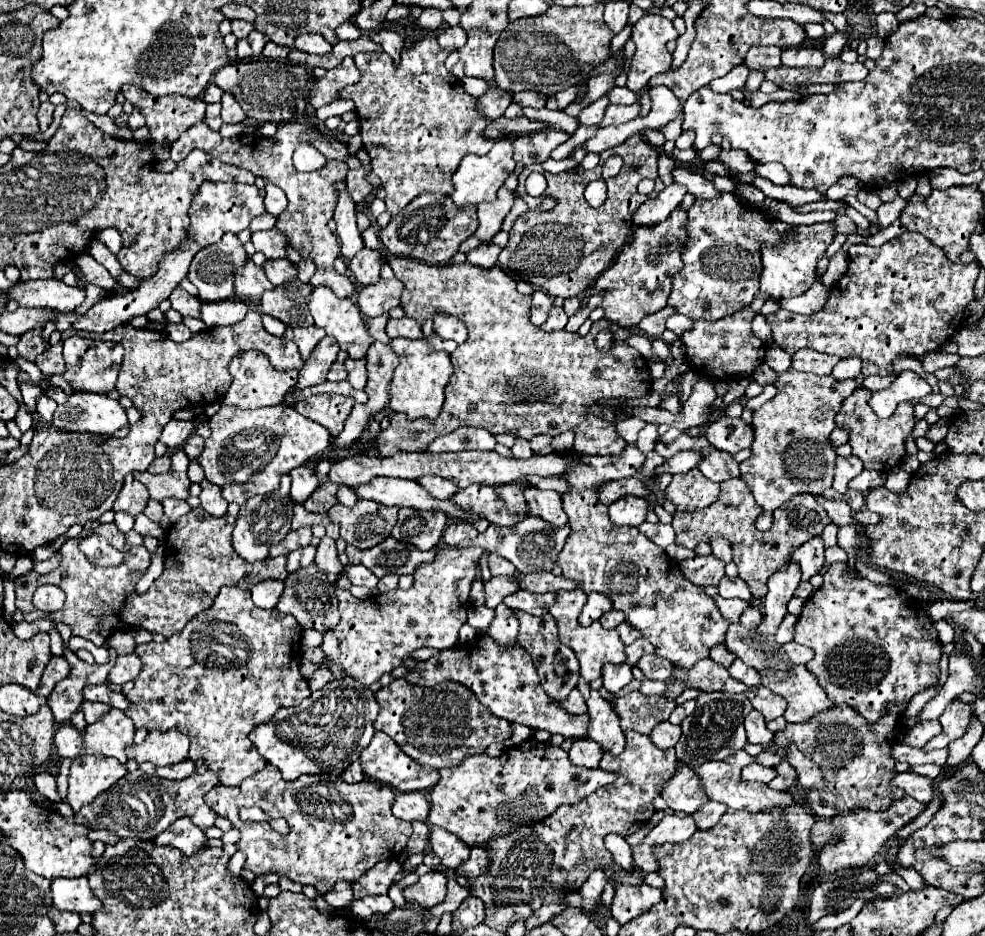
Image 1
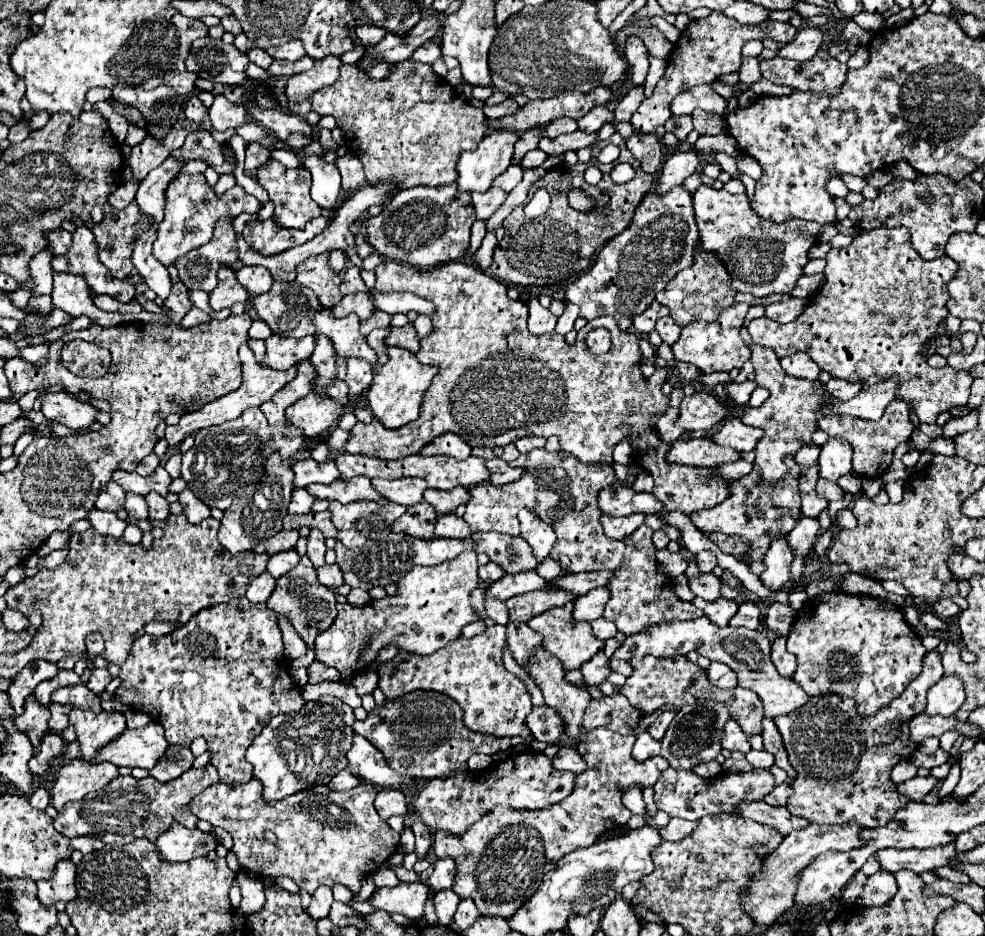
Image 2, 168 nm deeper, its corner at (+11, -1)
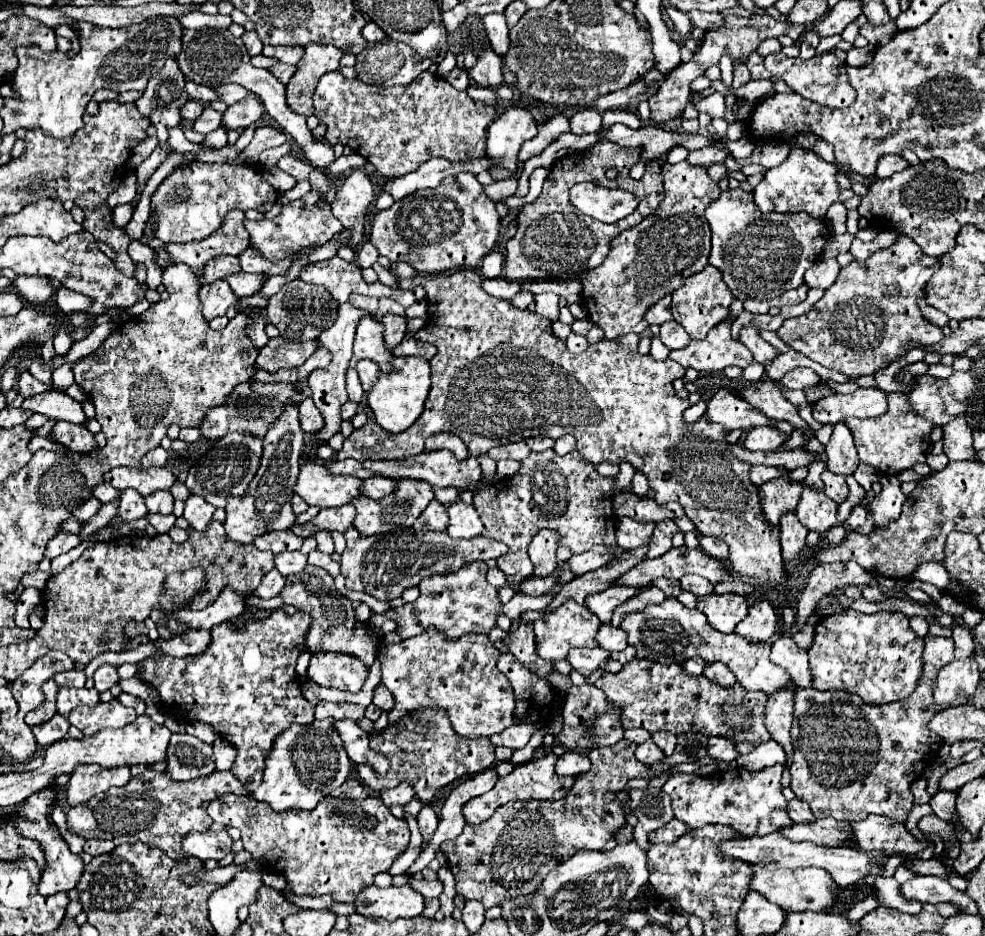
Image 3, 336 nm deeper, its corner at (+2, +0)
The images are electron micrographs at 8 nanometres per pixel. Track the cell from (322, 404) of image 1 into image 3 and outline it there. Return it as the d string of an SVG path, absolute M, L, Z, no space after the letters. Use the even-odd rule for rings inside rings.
M306 398L298 404L298 410L300 410L300 424L302 424L302 430L306 434L314 434L318 430L322 430L324 426L324 418L320 414L320 410L314 406L314 400L312 398Z

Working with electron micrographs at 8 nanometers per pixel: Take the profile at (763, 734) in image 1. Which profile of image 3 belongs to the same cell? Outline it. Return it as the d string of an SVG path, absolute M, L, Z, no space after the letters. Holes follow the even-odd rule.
M720 736L708 738L706 750L708 750L708 756L714 758L714 760L726 760L726 762L732 762L732 760L738 758L736 746L734 746L730 740L720 738Z

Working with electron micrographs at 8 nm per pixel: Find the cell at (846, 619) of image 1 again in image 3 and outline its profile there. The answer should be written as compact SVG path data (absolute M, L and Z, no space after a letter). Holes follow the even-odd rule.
M846 610L822 618L814 630L814 644L808 650L810 670L814 676L812 686L818 690L846 690L858 694L868 704L890 704L912 694L922 676L922 652L924 640L908 624L908 616L902 612L876 612L862 614L858 610Z

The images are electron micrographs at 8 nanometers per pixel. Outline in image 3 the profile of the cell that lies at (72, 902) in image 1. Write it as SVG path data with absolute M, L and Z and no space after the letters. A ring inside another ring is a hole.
M48 786L46 790L40 790L38 794L32 794L30 798L26 798L26 802L22 806L14 806L10 810L10 814L18 814L18 822L16 822L18 832L24 838L34 838L42 846L42 852L46 854L46 870L42 870L42 878L38 884L38 890L42 896L50 896L50 894L56 894L62 890L72 890L76 886L82 870L84 870L82 858L68 850L68 844L62 840L62 836L54 828L54 822L50 820L52 808L56 806L56 800L58 800L56 788Z

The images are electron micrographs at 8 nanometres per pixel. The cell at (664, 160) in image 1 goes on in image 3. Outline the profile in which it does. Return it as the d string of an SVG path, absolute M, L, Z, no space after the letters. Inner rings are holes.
M614 124L604 138L626 148L640 148L646 160L660 160L674 146L684 146L686 150L692 152L692 150L712 146L716 142L712 136L702 136L702 134L666 132L658 126L642 126L638 130L632 130L624 124Z

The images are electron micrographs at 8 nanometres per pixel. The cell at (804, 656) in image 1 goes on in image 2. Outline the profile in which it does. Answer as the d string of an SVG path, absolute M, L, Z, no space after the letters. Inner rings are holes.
M777 637L773 641L773 645L771 645L771 659L773 659L777 671L781 675L785 675L785 677L791 677L795 673L795 669L797 669L795 655L785 649L785 637Z

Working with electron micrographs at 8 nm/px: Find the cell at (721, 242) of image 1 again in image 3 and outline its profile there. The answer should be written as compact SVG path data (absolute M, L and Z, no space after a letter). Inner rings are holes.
M706 266L702 272L686 278L684 284L672 294L672 316L676 322L684 326L684 330L690 334L692 340L702 340L712 330L712 326L716 326L726 318L728 306L732 302L734 296L724 284L720 270L716 270L714 266Z

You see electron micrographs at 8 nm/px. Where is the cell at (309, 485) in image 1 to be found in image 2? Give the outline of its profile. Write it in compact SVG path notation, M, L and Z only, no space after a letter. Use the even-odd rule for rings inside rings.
M305 459L293 465L293 487L307 487L311 483L333 483L339 477L335 461L329 459L327 463L317 463L313 459Z

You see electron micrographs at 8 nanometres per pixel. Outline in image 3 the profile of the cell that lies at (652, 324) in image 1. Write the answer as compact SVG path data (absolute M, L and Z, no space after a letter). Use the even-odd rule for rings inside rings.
M664 296L660 302L656 302L652 308L648 308L646 312L646 322L648 324L664 324L668 320L672 320L672 312L670 312L670 304L672 304L672 296Z

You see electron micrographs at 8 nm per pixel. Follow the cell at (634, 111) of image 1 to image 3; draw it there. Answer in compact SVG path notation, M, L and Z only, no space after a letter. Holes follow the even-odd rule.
M586 108L586 110L578 110L570 116L570 132L572 134L594 134L600 130L600 122L602 122L602 116L600 112L592 110L592 108Z

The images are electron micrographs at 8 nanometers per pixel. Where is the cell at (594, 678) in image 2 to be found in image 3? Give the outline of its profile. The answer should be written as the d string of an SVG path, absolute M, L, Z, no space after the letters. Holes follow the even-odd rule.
M574 648L574 650L570 650L566 660L570 662L570 666L576 672L588 676L590 672L594 672L600 666L600 662L604 662L608 658L610 658L610 652L606 652L602 648Z

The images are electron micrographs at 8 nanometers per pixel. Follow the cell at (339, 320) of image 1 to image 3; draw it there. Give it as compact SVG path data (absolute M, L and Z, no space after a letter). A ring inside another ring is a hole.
M364 316L358 324L356 330L356 348L354 348L356 358L368 358L380 366L382 372L394 370L390 366L392 352L386 348L384 338L382 338L382 324L370 316Z

